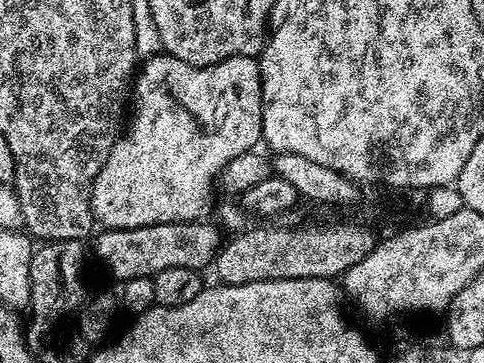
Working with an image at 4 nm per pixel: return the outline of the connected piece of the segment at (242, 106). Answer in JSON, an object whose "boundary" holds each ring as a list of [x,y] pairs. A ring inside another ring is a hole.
{"boundary":[[[159,54],[143,64],[132,84],[134,117],[129,117],[128,127],[119,135],[89,190],[90,209],[103,229],[201,221],[210,208],[210,195],[216,192],[220,170],[262,140],[262,75],[255,57],[233,56],[219,64],[194,68],[169,54]]]}

